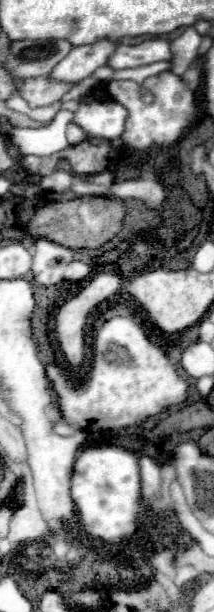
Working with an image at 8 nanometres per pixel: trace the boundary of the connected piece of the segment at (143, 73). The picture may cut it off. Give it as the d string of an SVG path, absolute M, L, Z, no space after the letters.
M154 62L142 68L126 68L126 70L118 70L112 74L110 80L134 80L134 82L142 82L148 76L160 74L164 70L170 70L170 62Z

